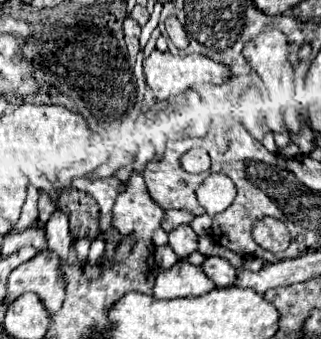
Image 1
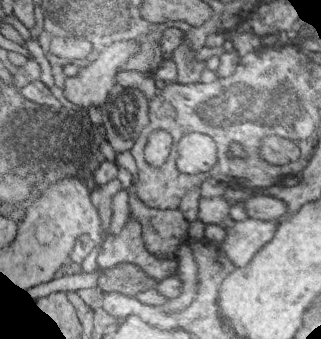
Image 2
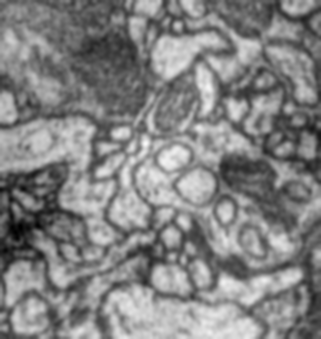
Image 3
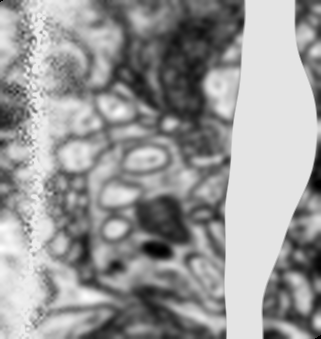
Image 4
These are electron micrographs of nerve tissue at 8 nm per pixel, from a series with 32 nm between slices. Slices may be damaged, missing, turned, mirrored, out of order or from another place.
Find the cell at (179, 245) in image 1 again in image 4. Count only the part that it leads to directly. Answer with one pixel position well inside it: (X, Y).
(71, 200)

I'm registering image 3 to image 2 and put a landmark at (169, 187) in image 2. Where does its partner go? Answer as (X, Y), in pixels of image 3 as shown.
(160, 190)

